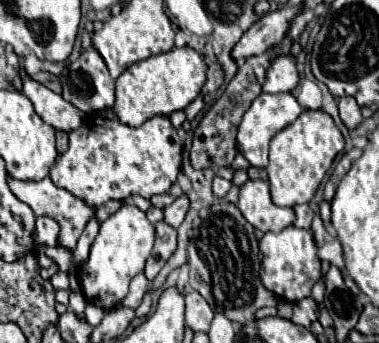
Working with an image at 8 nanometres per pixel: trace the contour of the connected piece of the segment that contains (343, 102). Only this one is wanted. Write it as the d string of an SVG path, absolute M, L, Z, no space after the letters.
M350 96L340 98L340 100L338 100L338 108L340 108L340 118L342 118L342 122L346 124L348 130L360 126L362 114L360 114L360 106L356 104L354 98L350 98Z

